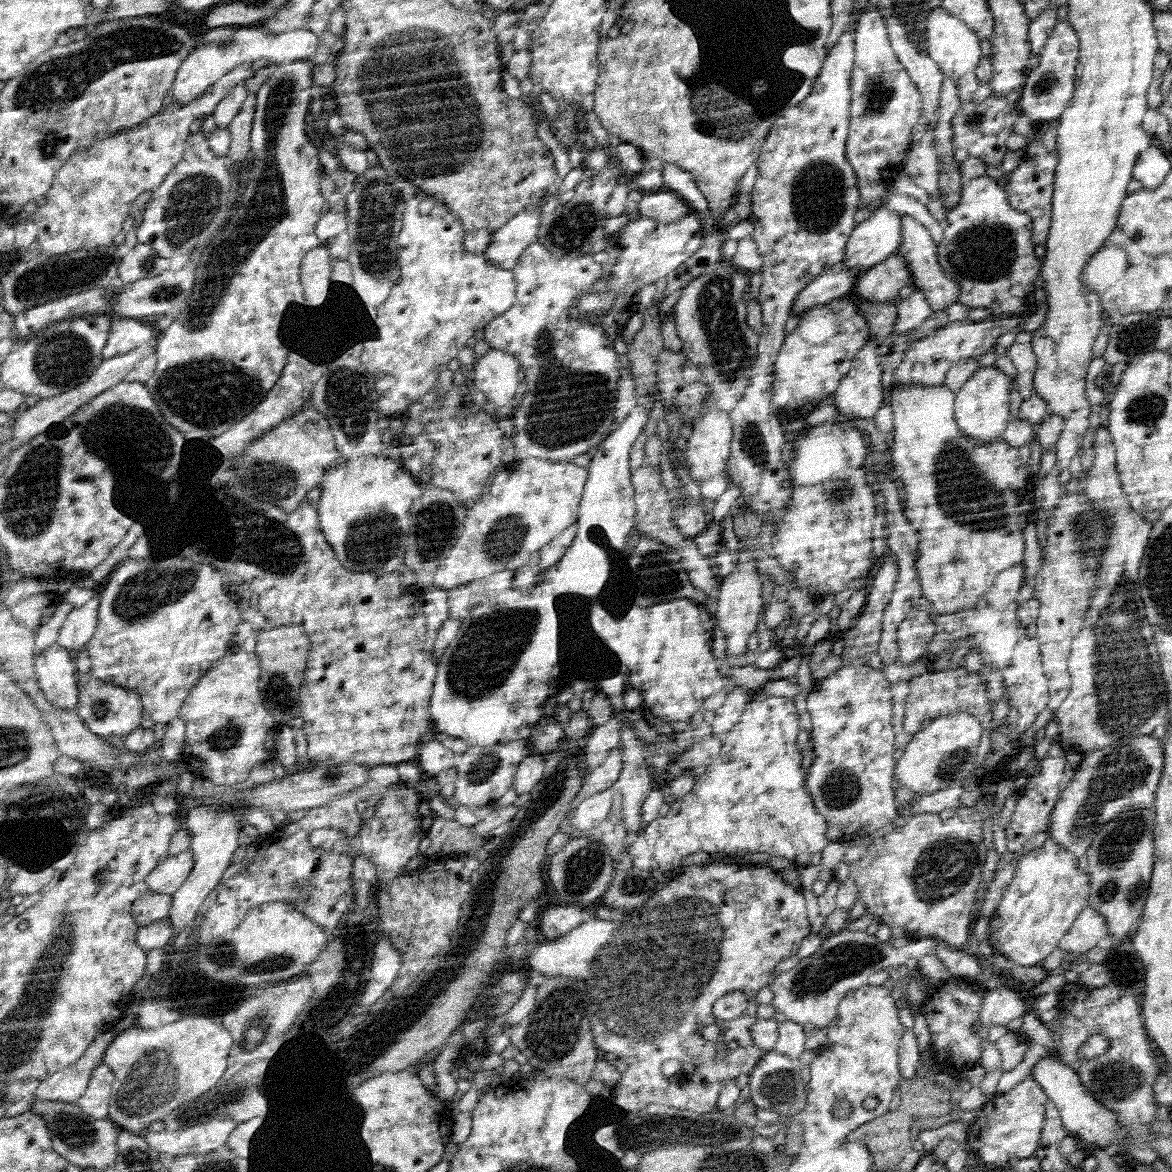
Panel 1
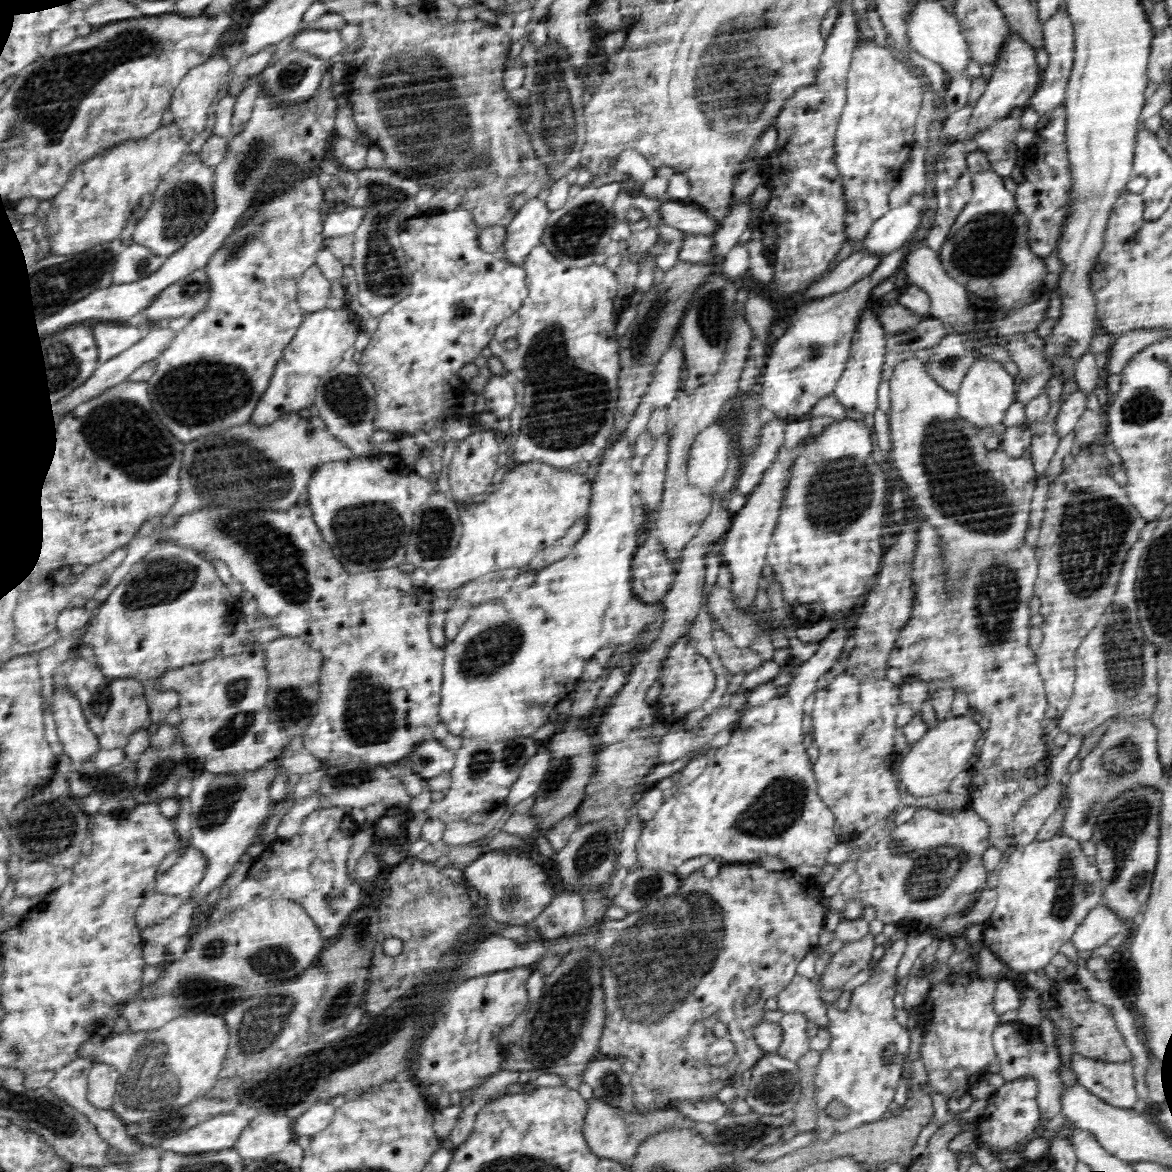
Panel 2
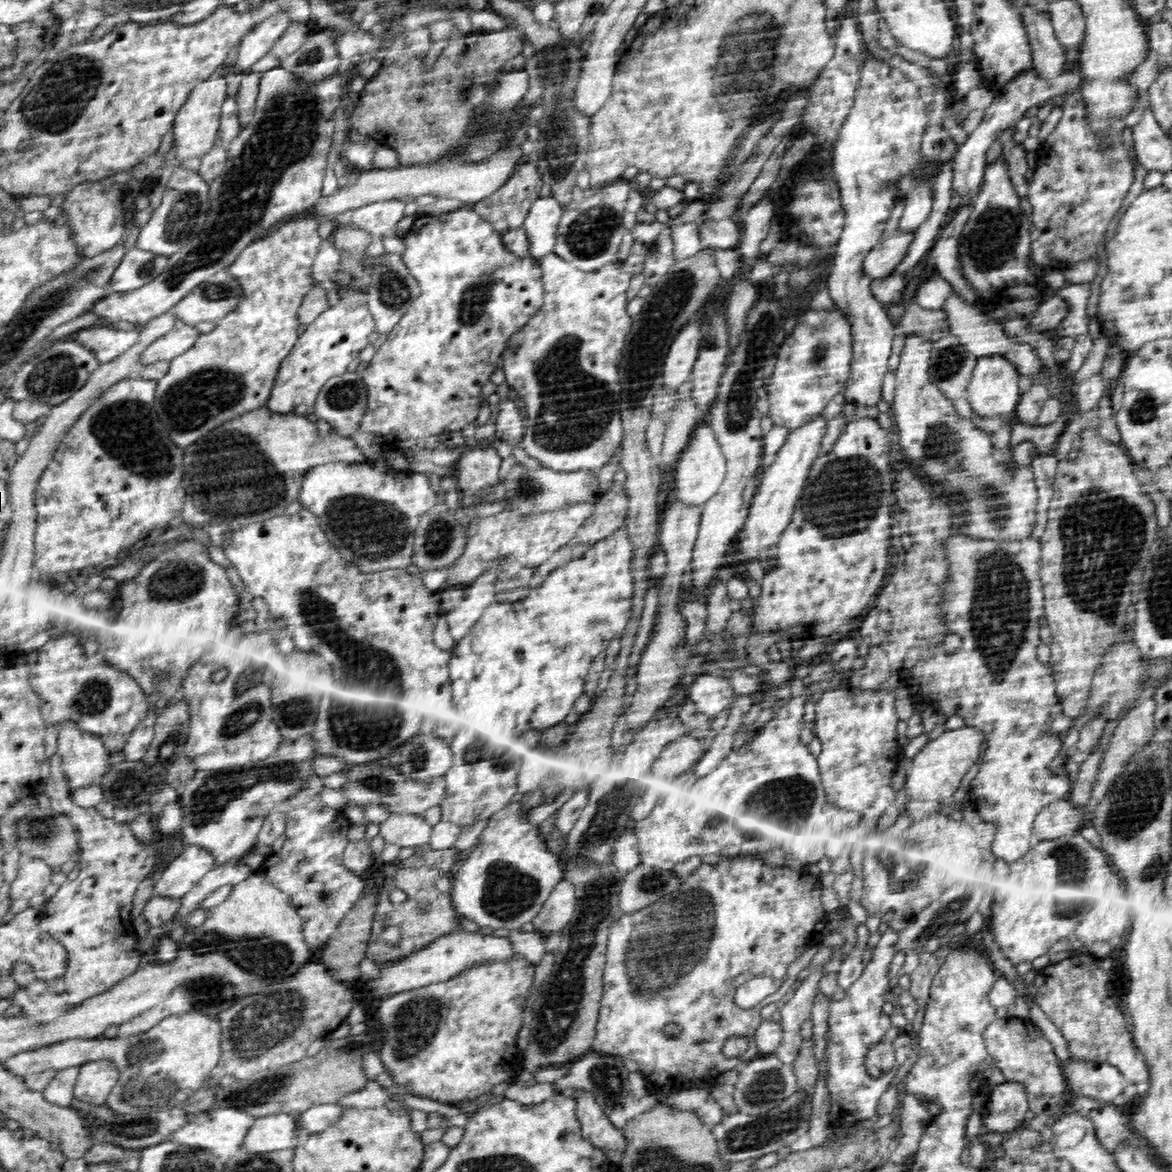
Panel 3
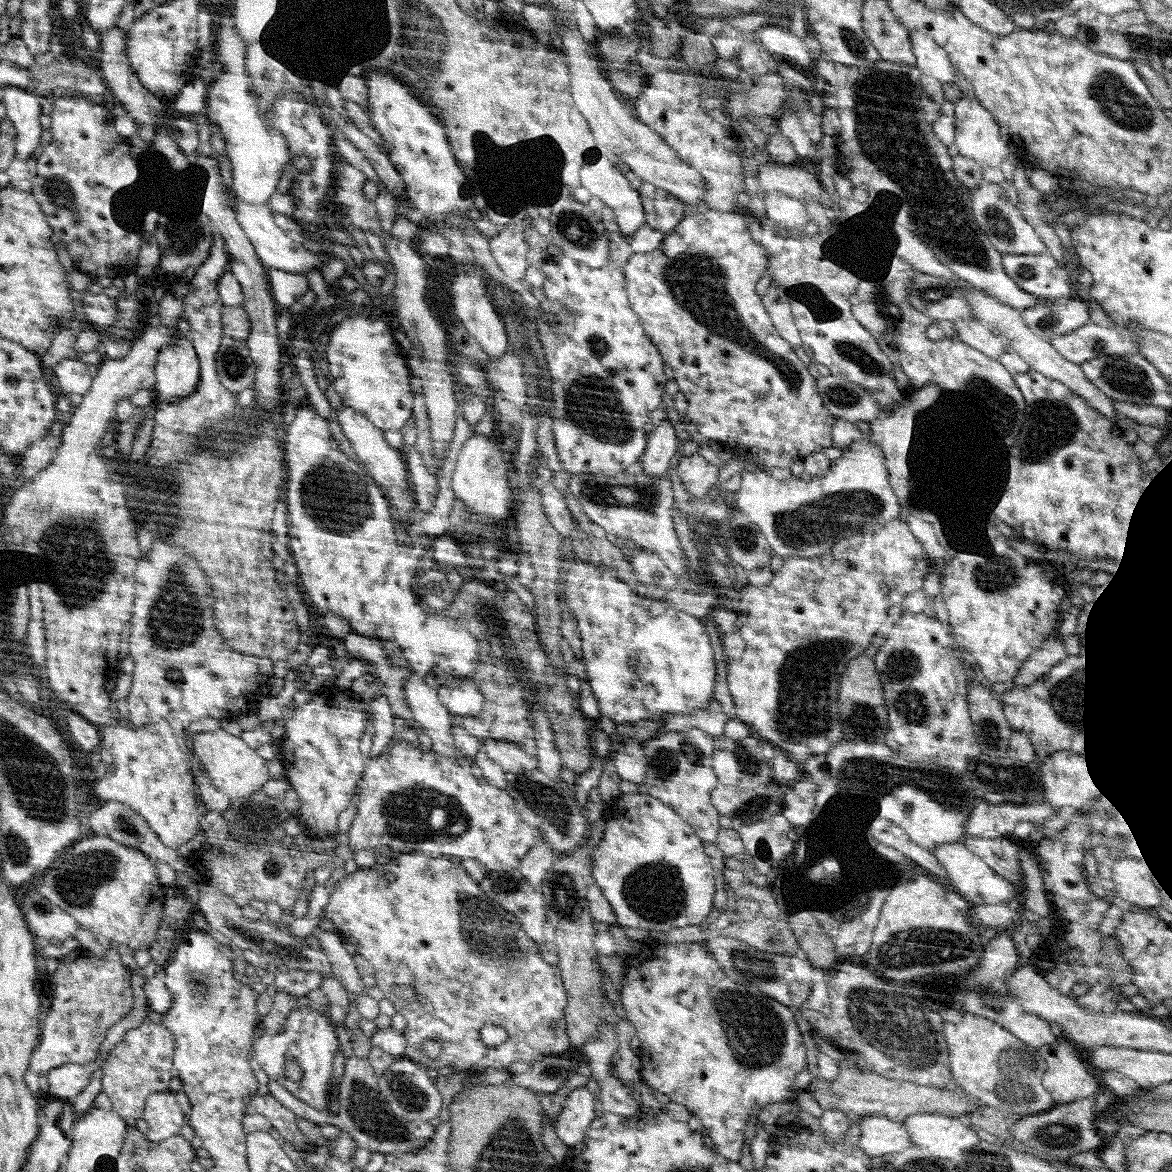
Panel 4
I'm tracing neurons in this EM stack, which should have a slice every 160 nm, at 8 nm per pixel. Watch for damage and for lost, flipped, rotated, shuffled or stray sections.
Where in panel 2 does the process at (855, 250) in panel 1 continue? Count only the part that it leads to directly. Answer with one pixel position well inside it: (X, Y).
(888, 233)

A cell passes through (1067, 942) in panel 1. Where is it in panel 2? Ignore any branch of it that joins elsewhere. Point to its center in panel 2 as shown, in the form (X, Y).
(1099, 925)

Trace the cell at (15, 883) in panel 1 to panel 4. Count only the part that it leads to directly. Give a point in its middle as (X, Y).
(1133, 886)

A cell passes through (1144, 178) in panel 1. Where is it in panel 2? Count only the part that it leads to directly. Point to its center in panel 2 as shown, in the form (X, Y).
(1163, 177)

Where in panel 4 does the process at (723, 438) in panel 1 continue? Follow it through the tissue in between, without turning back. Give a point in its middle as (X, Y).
(484, 489)

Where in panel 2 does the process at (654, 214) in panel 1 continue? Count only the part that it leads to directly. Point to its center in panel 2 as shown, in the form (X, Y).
(689, 220)

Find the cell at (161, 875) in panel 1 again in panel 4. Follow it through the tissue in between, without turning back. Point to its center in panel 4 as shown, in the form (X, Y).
(969, 875)

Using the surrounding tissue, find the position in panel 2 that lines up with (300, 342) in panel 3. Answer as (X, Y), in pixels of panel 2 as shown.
(294, 340)

